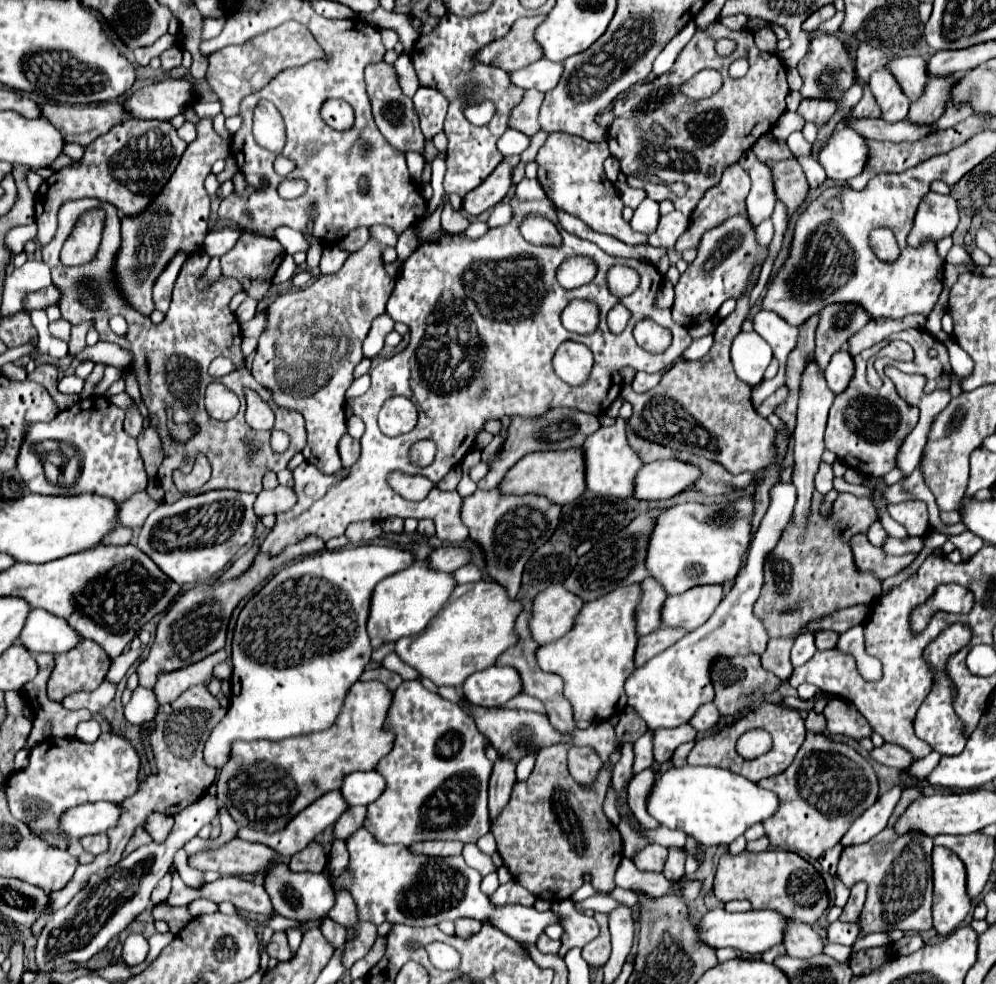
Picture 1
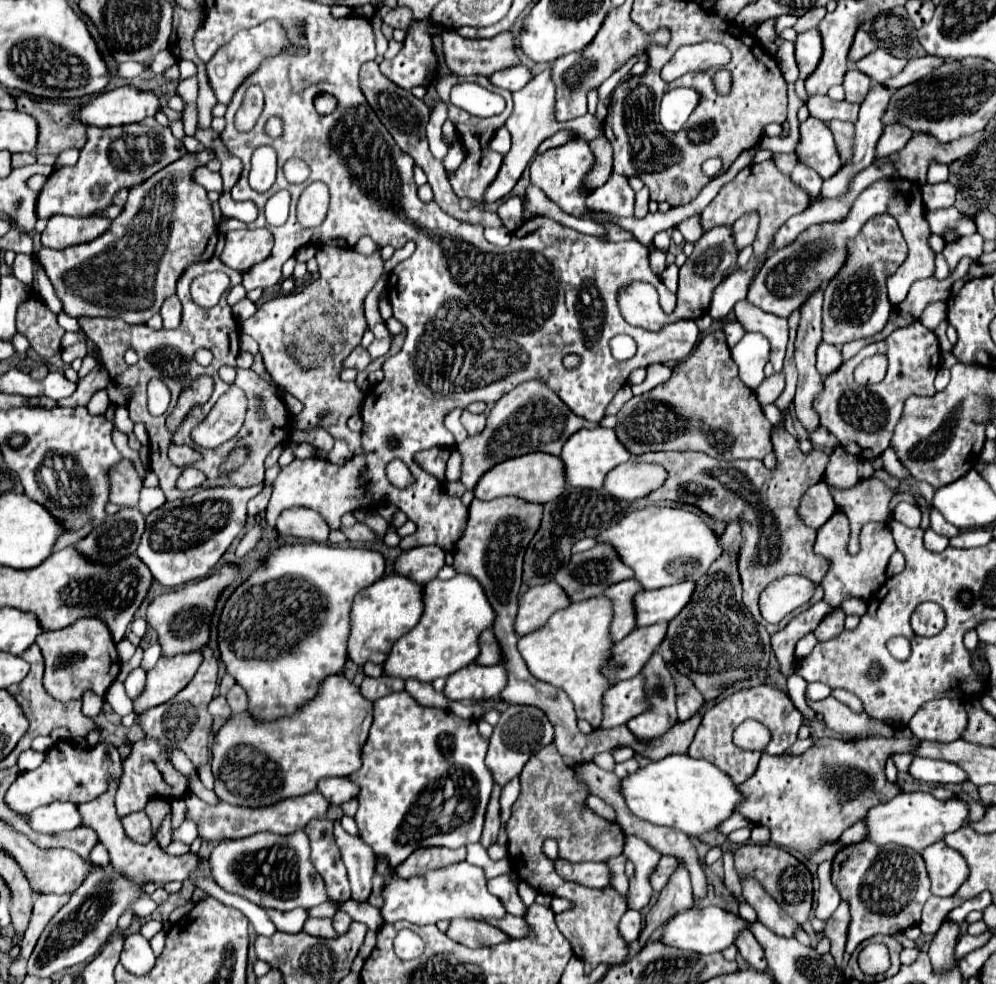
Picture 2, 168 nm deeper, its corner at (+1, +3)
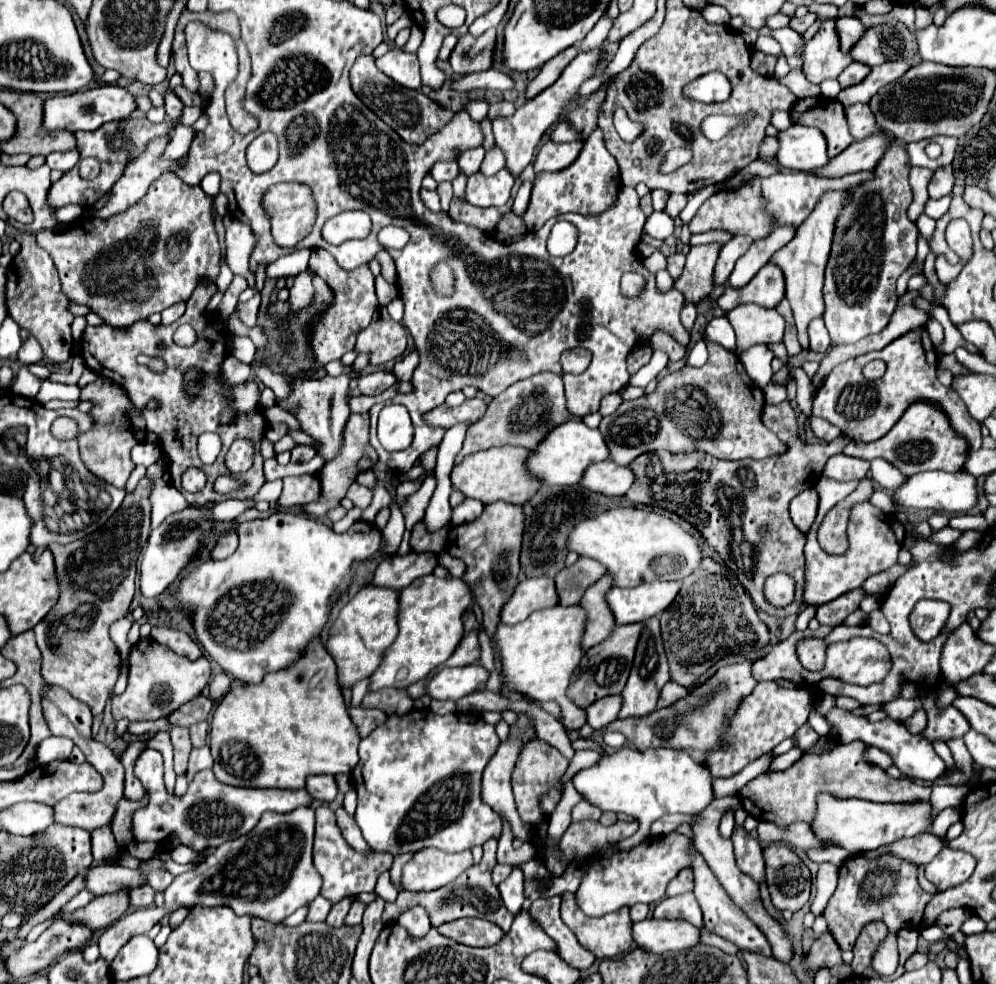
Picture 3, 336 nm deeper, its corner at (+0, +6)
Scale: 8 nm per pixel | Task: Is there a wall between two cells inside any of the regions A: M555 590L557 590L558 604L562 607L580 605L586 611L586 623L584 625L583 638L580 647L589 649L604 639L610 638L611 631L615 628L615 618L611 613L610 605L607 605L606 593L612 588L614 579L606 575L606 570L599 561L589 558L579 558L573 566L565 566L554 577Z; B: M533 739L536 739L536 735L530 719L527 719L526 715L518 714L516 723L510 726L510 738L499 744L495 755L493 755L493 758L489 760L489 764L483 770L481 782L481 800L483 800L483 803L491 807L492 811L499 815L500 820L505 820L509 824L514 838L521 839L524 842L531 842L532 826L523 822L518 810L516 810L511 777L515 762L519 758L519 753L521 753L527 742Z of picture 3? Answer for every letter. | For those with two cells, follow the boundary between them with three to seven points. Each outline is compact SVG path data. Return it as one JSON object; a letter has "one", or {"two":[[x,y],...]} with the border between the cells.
{"A":{"two":[[605,574],[584,591],[578,604]]},"B":"one"}

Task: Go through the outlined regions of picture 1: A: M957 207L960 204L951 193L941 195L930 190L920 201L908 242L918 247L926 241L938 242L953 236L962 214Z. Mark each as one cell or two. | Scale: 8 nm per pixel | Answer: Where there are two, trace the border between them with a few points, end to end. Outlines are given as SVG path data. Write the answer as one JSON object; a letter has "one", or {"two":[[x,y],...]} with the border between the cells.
{"A":"one"}

